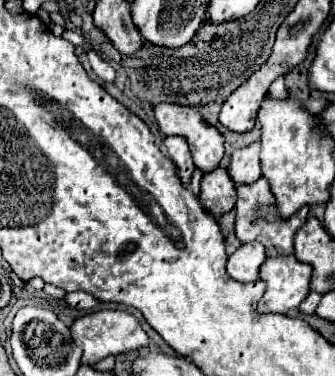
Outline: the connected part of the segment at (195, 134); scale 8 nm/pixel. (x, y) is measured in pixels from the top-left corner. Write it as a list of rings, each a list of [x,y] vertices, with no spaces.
[[[163,103],[155,107],[155,119],[165,135],[181,135],[187,139],[197,169],[211,173],[219,167],[225,155],[223,135],[209,125],[195,107]]]

